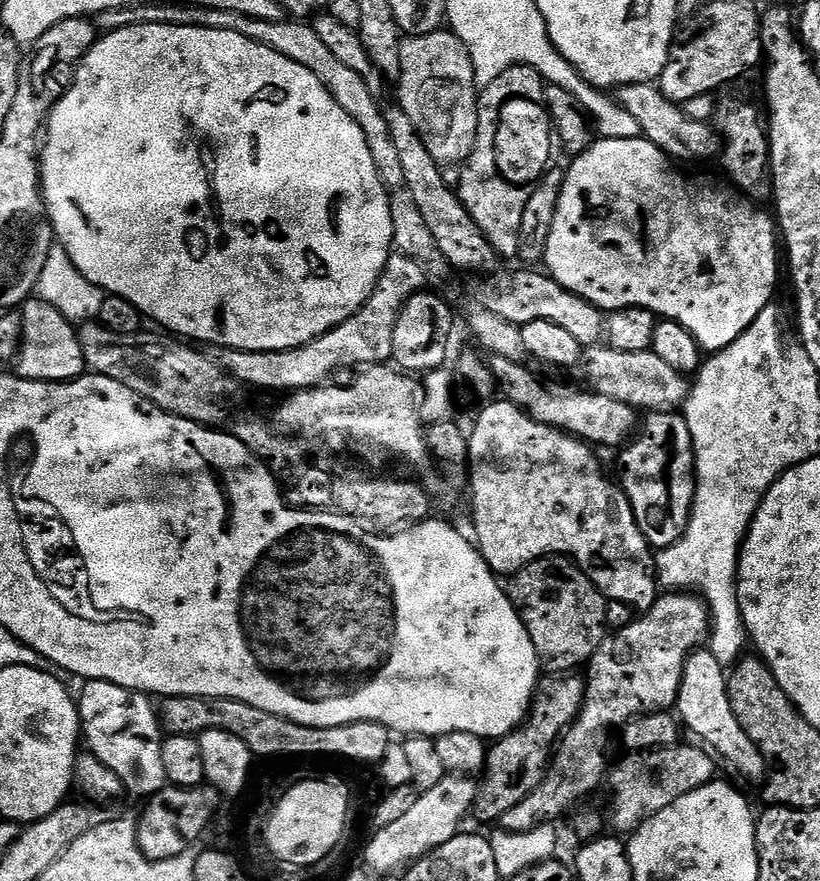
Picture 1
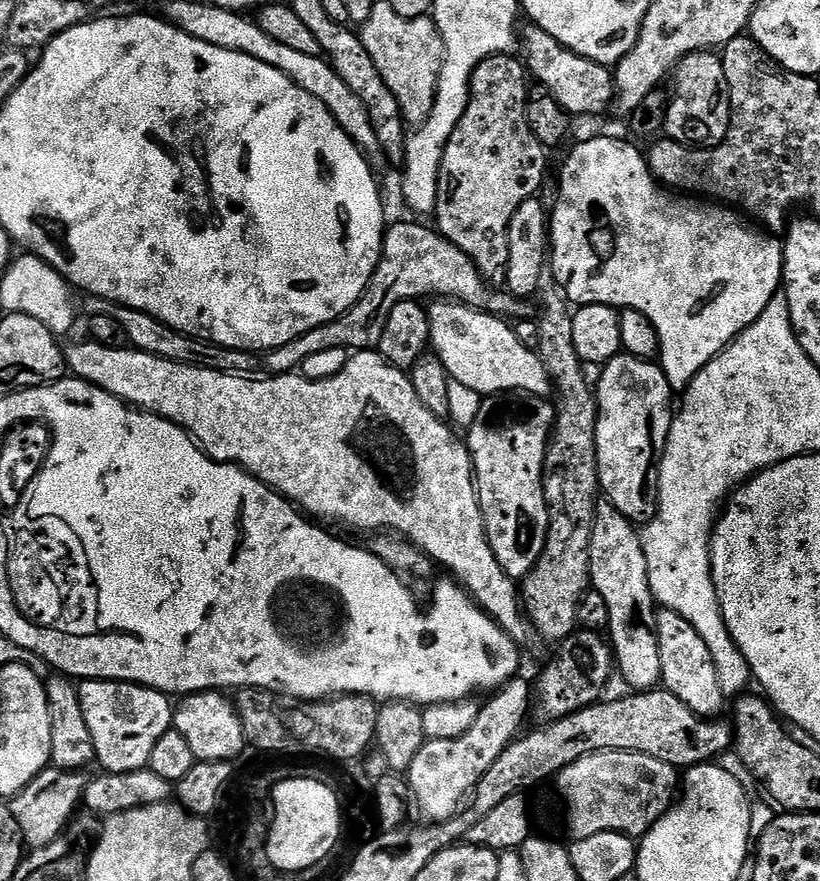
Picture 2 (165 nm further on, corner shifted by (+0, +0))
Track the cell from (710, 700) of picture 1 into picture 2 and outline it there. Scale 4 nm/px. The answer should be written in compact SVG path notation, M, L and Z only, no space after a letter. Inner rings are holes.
M660 608L656 618L656 633L658 634L658 658L662 658L660 679L663 687L674 698L682 698L694 714L705 718L716 718L721 714L726 698L722 694L722 686L718 686L718 674L714 671L714 658L710 658L710 649L702 642L702 634L686 622L674 610Z

